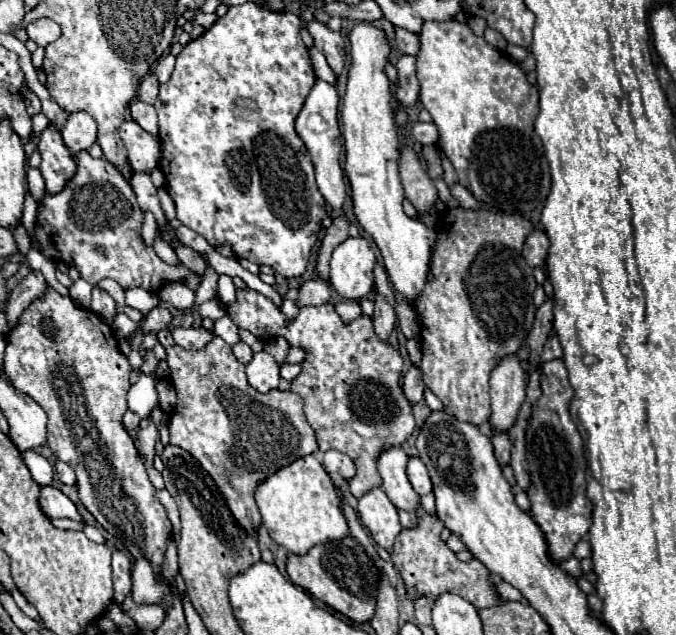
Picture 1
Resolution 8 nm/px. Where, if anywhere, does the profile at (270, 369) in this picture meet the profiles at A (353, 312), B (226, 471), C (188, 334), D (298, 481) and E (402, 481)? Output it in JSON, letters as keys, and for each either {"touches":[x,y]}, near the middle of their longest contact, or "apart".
{"A":"apart","B":{"touches":[254,387]},"C":"apart","D":"apart","E":"apart"}

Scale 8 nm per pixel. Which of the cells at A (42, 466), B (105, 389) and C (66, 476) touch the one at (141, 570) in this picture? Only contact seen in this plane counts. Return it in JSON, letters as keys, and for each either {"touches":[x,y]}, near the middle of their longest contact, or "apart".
{"A":"apart","B":{"touches":[152,568]},"C":"apart"}

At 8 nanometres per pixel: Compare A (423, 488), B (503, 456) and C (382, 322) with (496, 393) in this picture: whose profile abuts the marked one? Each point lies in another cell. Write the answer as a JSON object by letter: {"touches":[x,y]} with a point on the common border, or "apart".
{"A":"apart","B":{"touches":[500,431]},"C":"apart"}

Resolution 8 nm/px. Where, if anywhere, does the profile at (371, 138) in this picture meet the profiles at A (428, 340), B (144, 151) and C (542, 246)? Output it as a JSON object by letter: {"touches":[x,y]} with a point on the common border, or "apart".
{"A":{"touches":[429,265]},"B":"apart","C":"apart"}

